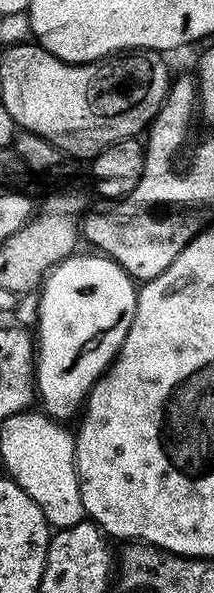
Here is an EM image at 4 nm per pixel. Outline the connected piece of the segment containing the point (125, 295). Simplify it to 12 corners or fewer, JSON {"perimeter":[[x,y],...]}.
{"perimeter":[[103,253],[45,275],[43,410],[81,410],[130,333],[138,287]]}

